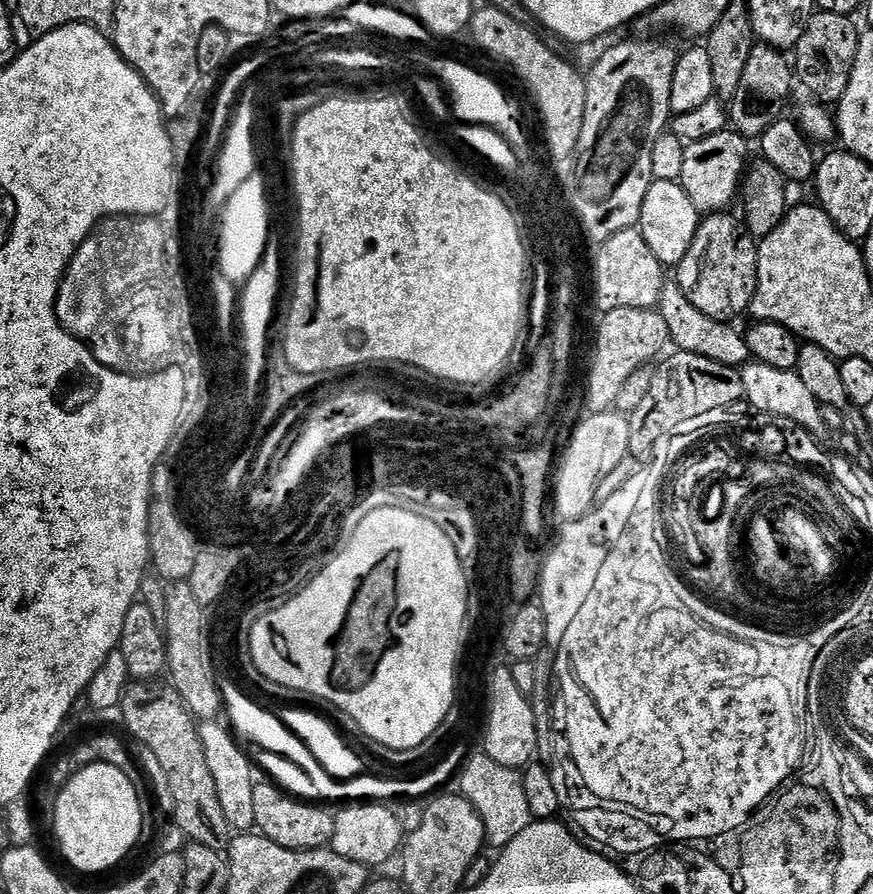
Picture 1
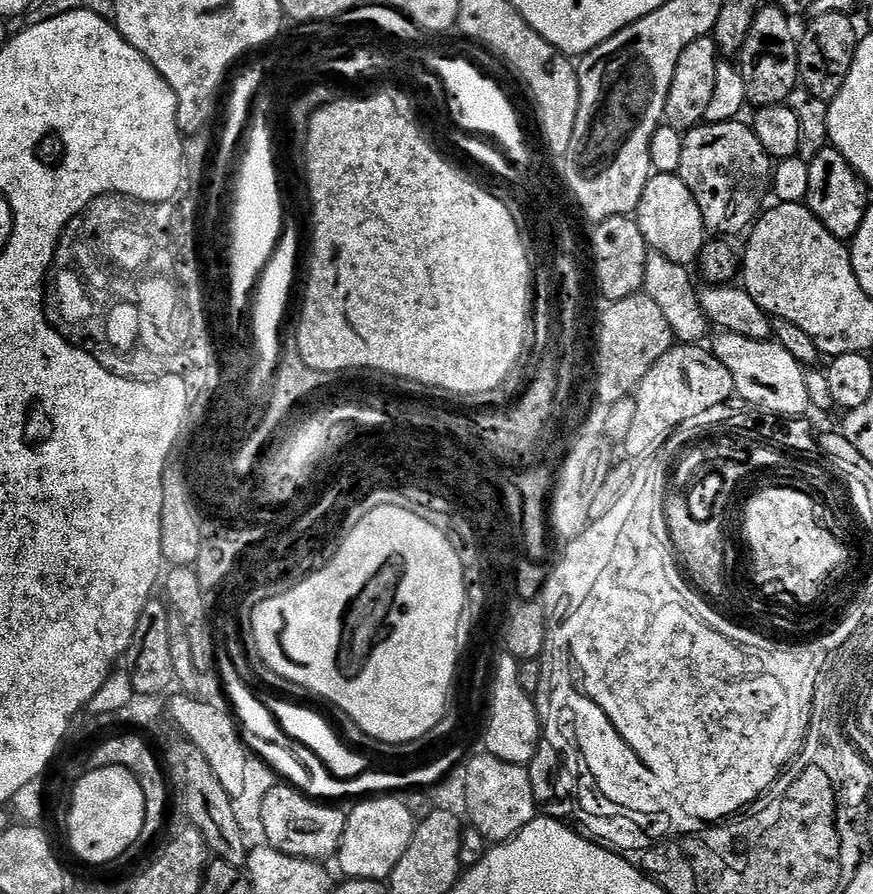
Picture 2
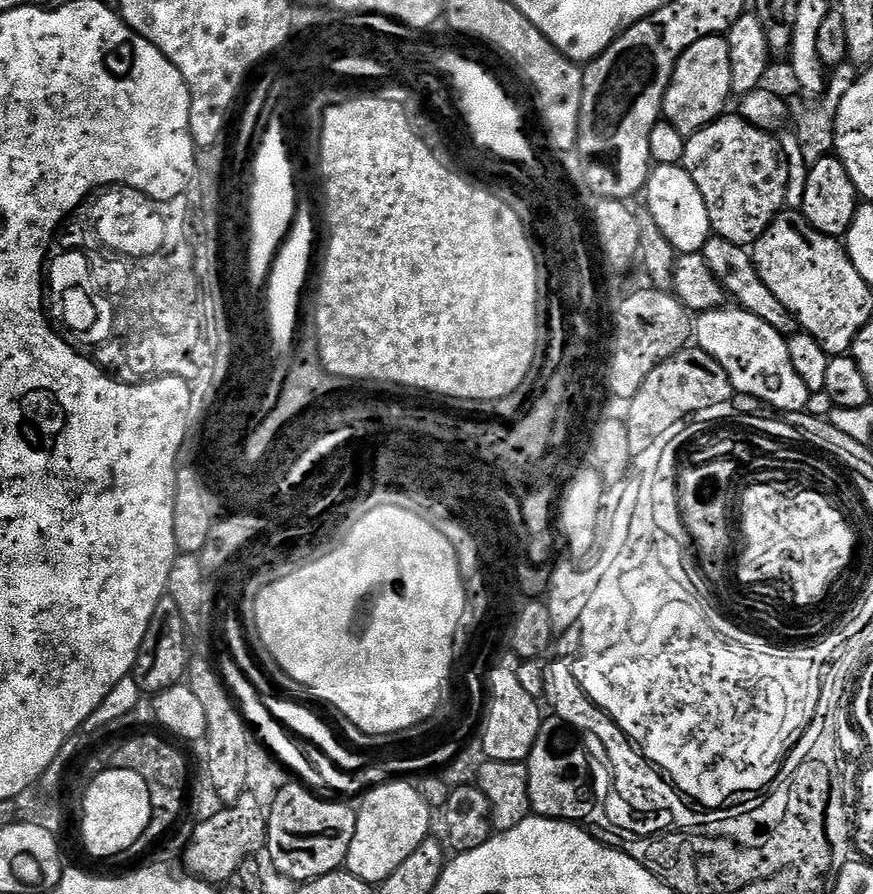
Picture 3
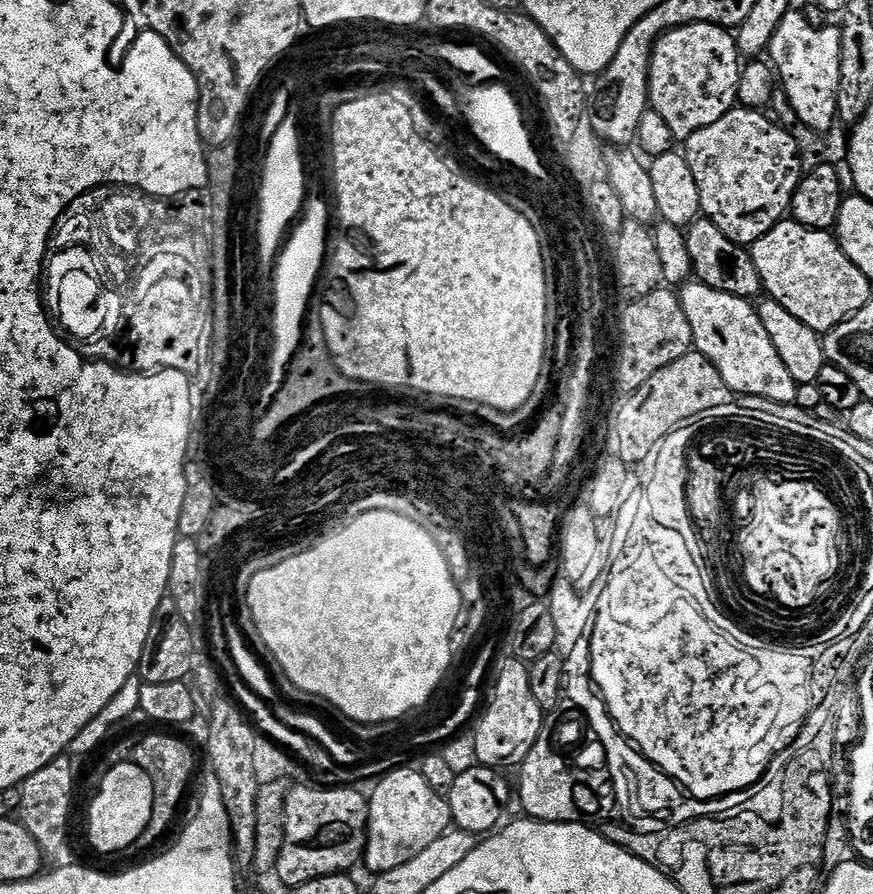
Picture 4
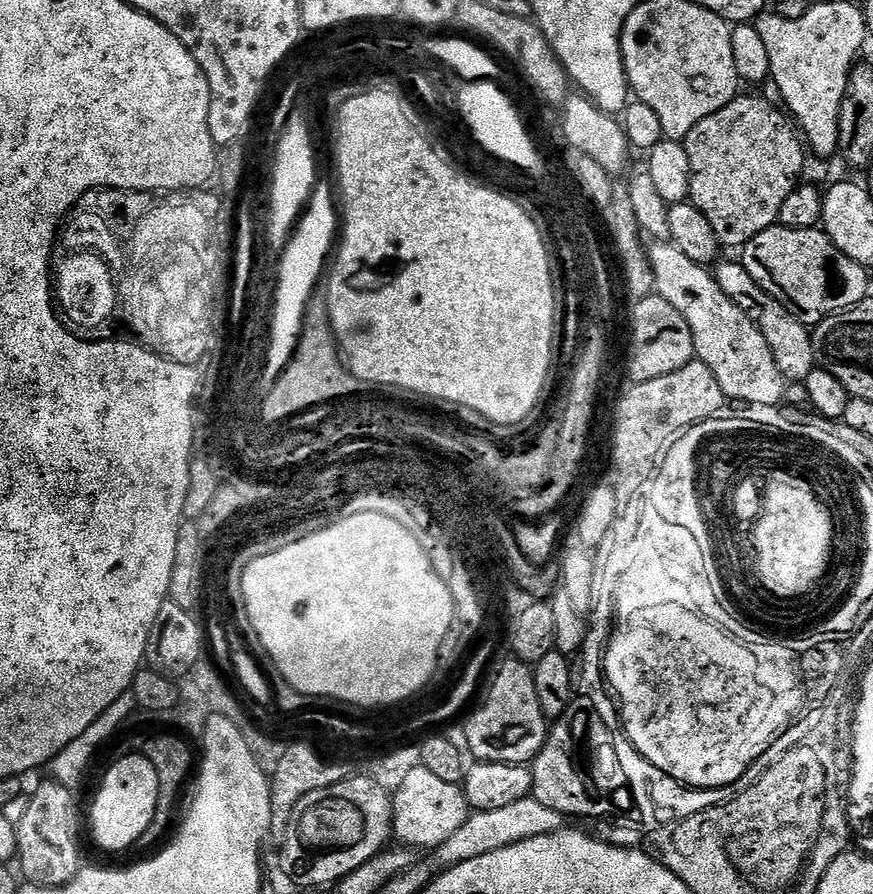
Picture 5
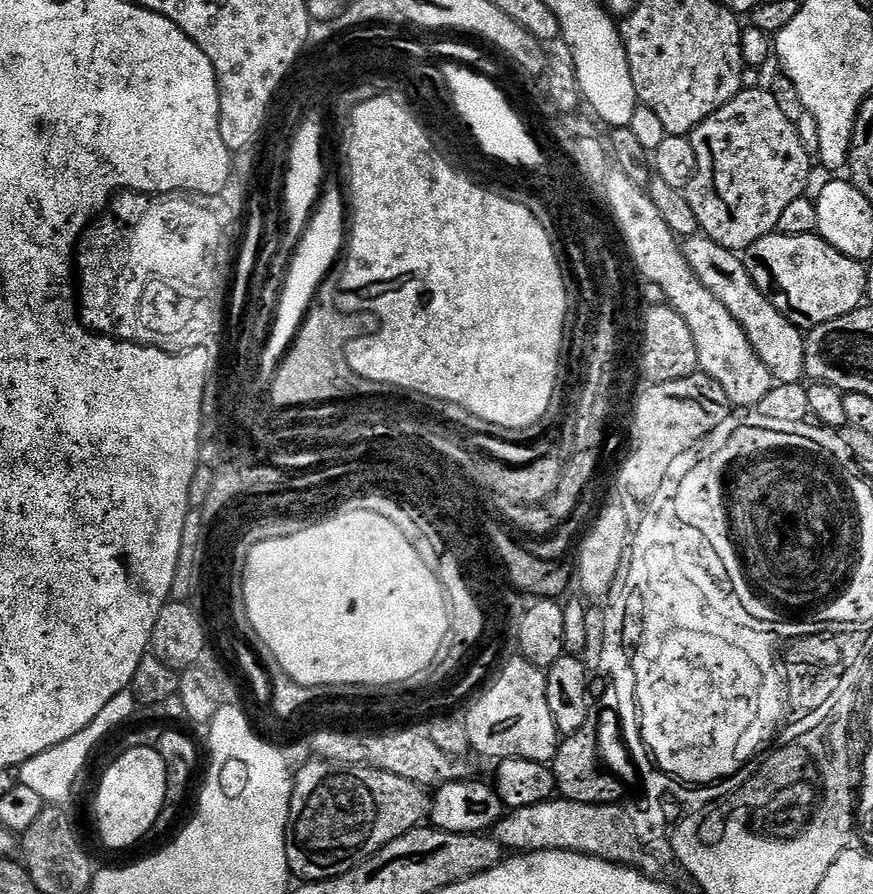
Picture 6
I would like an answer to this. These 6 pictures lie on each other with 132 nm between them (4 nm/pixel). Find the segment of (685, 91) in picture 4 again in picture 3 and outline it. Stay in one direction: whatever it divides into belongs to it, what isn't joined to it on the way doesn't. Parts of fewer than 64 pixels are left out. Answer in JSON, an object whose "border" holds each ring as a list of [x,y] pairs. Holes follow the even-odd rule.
{"border":[[[723,35],[707,36],[690,46],[676,63],[672,81],[664,95],[663,119],[685,138],[693,136],[707,124],[719,120],[730,101],[730,50]]]}

